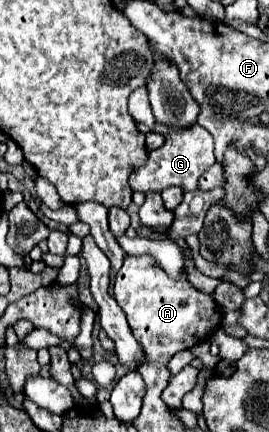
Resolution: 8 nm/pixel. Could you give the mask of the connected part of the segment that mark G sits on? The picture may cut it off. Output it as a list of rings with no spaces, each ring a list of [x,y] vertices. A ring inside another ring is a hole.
[[[139,87],[129,97],[129,113],[135,121],[145,123],[151,131],[161,133],[165,137],[165,145],[151,151],[149,159],[143,167],[131,173],[129,185],[133,191],[157,191],[161,193],[167,187],[181,187],[183,191],[195,191],[199,177],[215,163],[213,155],[213,137],[197,123],[193,123],[187,129],[179,127],[165,127],[165,123],[155,123],[155,117],[151,115],[151,105],[147,103],[147,89]]]

